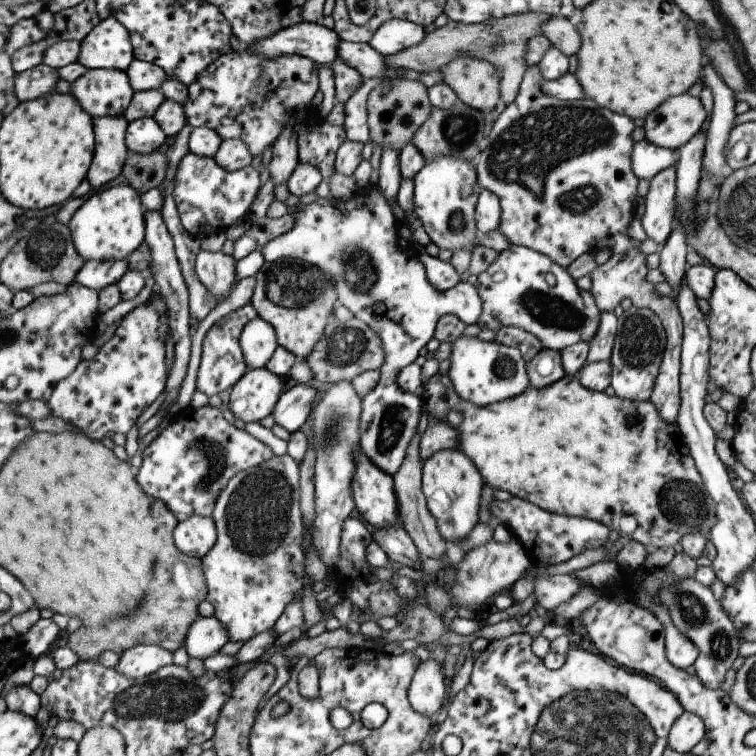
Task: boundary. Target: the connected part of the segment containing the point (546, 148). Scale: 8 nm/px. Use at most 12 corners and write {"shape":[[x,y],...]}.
{"shape":[[537,65],[472,160],[497,231],[590,272],[599,312],[661,321],[673,425],[682,322],[627,235],[633,120],[546,95]]}

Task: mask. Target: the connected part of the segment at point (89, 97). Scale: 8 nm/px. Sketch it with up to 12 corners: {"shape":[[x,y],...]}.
{"shape":[[87,69],[70,85],[92,118],[119,116],[134,90],[115,69]]}

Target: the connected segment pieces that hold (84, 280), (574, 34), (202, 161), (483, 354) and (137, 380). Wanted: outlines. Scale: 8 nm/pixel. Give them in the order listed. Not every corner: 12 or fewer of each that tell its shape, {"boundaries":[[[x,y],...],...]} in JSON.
{"boundaries":[[[123,260],[85,261],[74,280],[94,291],[116,284]],[[559,15],[541,27],[542,34],[561,54],[576,56],[580,36]],[[187,152],[172,197],[199,240],[246,218],[259,188],[250,165],[227,172]],[[460,335],[447,376],[484,407],[530,386],[517,349]],[[156,292],[55,385],[53,417],[126,432],[164,391]]]}

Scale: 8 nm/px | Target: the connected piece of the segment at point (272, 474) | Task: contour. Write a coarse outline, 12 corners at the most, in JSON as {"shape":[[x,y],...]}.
{"shape":[[298,464],[236,472],[210,514],[206,599],[228,640],[302,588]]}

